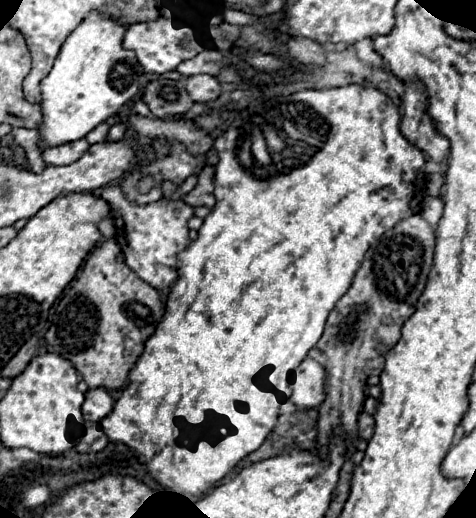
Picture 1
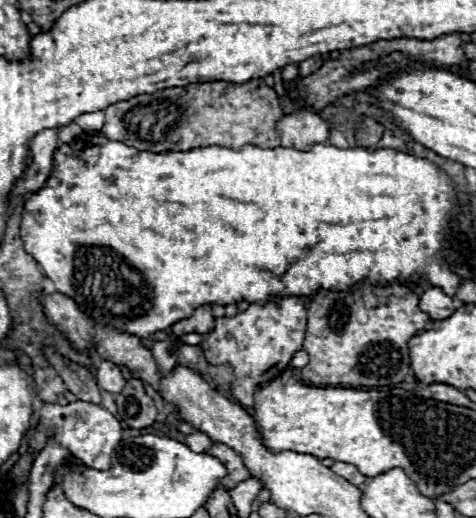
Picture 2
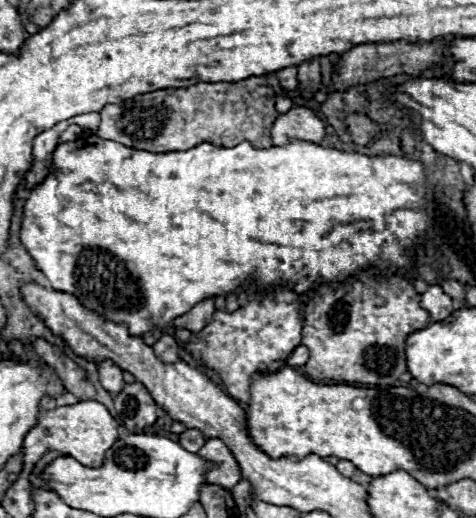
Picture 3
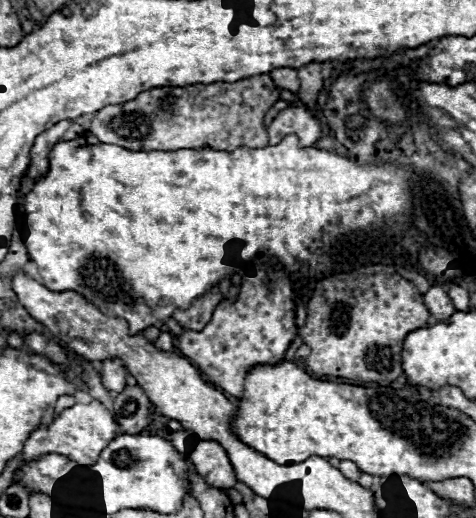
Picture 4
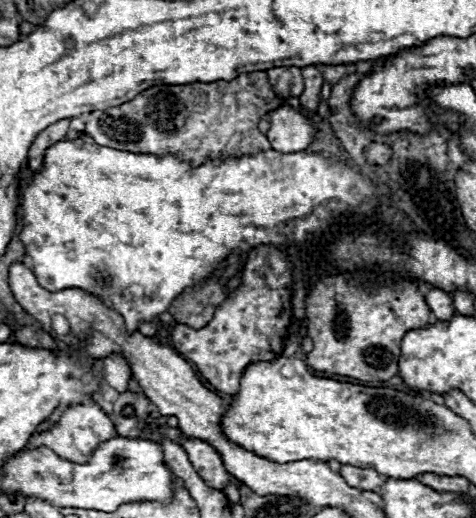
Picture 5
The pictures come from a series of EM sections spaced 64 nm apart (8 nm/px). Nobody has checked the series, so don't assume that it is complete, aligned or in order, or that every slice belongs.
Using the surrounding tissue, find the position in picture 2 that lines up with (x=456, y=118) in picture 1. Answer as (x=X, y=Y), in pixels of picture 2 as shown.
(x=4, y=147)

